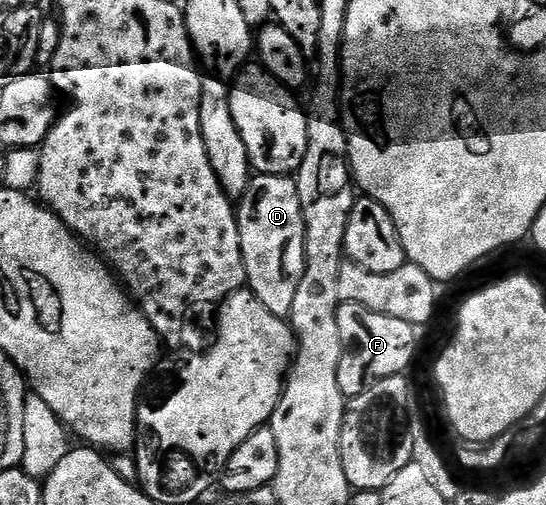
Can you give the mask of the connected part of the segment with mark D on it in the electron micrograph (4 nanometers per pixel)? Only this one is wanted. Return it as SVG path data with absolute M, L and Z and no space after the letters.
M268 173L252 176L249 187L238 198L235 218L241 235L241 255L245 259L246 288L257 299L261 299L261 303L265 303L273 315L290 318L301 275L305 275L305 219L301 215L301 199L297 195L294 176Z

